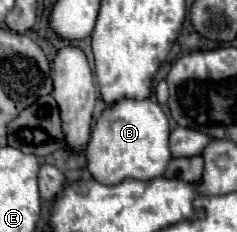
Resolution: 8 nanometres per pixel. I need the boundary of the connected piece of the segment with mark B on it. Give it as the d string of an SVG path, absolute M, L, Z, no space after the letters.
M119 100L103 110L87 144L87 168L101 184L119 184L125 178L151 180L163 176L171 162L169 118L153 100Z

